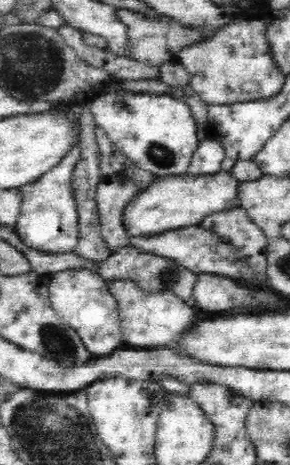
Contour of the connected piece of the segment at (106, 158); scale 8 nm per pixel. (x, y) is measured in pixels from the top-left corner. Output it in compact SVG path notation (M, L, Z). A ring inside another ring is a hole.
M99 123L93 125L93 130L102 152L100 154L102 181L99 182L96 193L100 235L104 248L108 252L114 253L115 250L129 242L124 229L120 225L119 215L123 203L131 198L131 194L135 194L137 190L146 187L155 178L156 174L147 170L147 168L141 167L141 165L137 165L131 157L127 156L122 150L119 150Z

